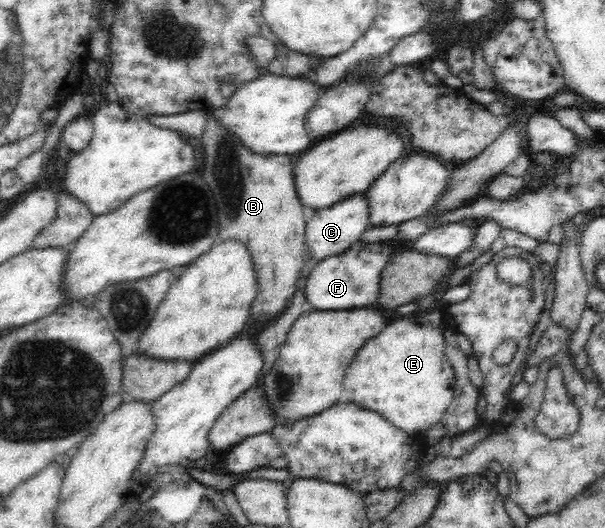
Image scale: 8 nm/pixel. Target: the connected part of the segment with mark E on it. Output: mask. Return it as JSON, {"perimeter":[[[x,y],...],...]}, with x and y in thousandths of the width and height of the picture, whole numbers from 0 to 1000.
{"perimeter":[[[724,585],[711,593],[707,608],[689,600],[681,608],[679,604],[660,604],[650,612],[641,608],[623,638],[608,642],[603,657],[590,665],[577,695],[569,701],[565,722],[569,758],[613,775],[613,778],[626,778],[635,794],[674,822],[702,820],[722,805],[749,759],[754,731],[750,699],[734,663],[734,623],[739,608],[737,597]]]}

